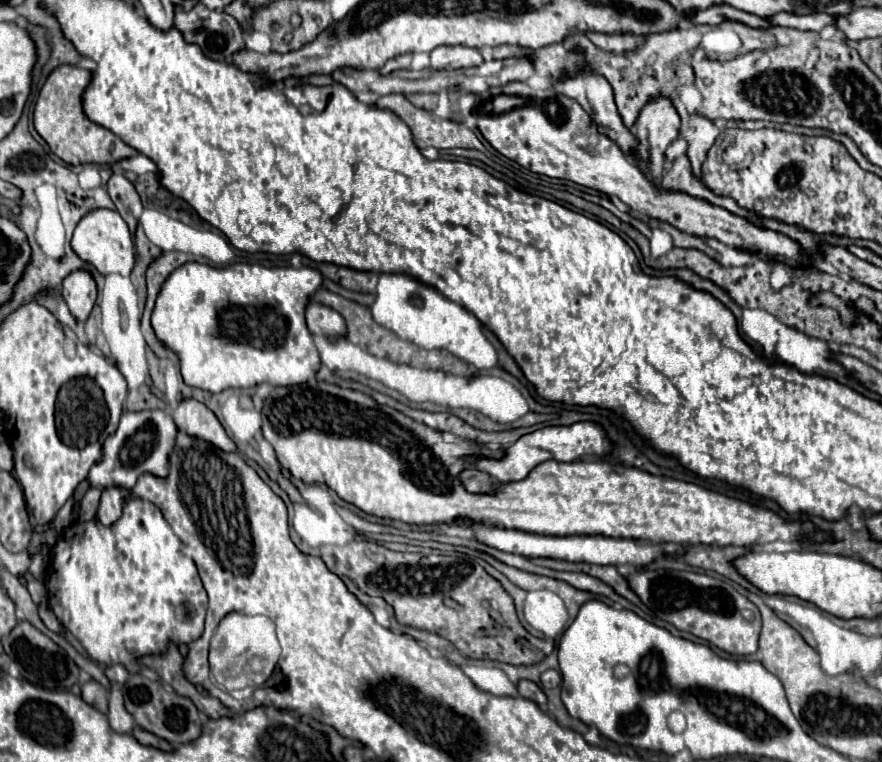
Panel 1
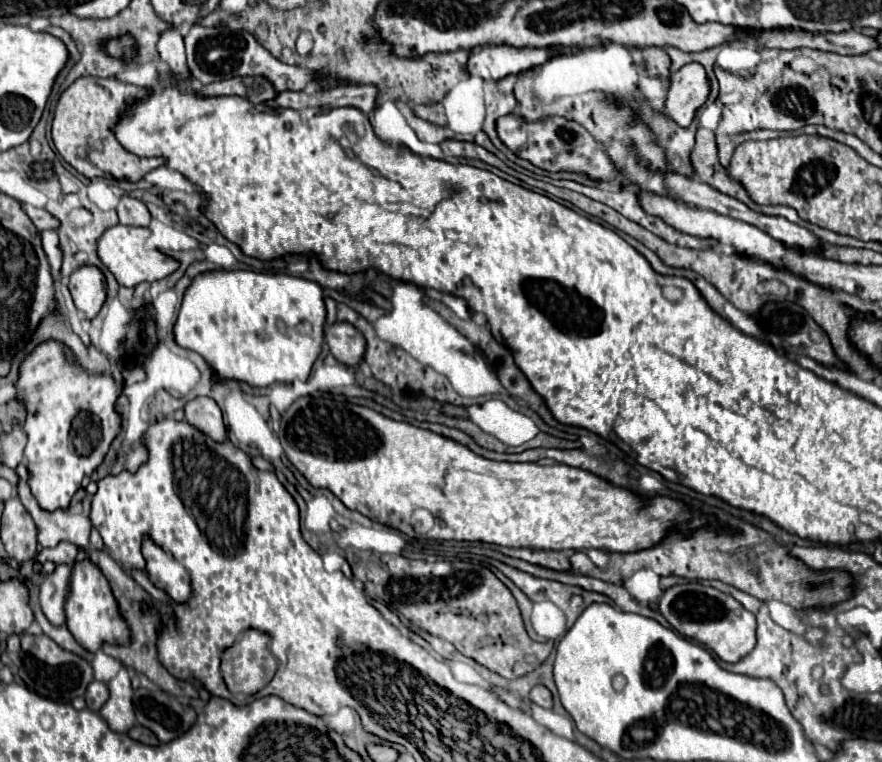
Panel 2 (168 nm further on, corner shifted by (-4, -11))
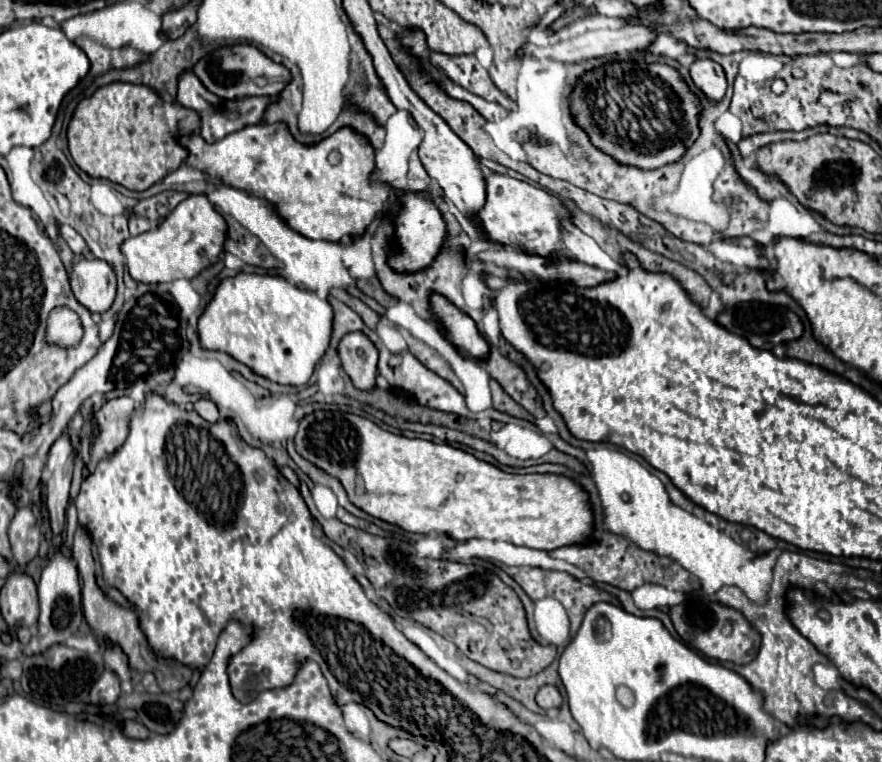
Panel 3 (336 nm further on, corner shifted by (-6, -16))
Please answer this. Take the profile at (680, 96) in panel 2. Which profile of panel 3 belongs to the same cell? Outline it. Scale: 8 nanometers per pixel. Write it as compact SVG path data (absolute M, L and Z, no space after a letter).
M710 58L694 60L694 64L690 66L690 74L692 74L694 84L700 86L700 90L710 100L722 100L728 84L726 84L726 74L718 62Z

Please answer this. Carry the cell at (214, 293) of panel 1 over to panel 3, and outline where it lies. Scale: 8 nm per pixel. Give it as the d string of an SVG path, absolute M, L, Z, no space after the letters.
M238 274L220 282L212 302L198 320L198 334L202 348L228 352L238 362L250 366L256 374L266 376L278 384L302 386L310 380L316 364L324 356L332 334L332 306L328 300L318 298L310 290L292 286L280 276L258 276L258 274Z

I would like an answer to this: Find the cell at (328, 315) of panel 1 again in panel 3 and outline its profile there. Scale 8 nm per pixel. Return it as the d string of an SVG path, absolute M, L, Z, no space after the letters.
M350 332L342 338L338 354L342 360L342 368L350 376L352 384L358 390L374 390L378 374L376 346L362 332Z

